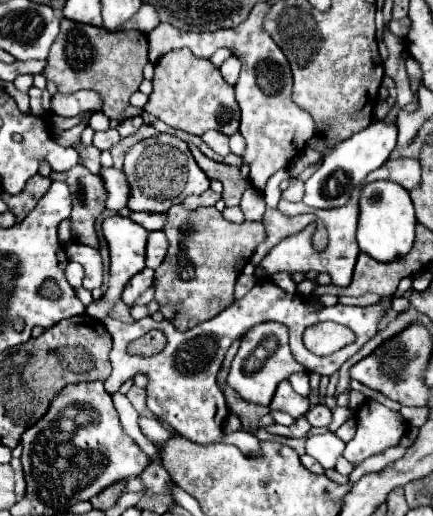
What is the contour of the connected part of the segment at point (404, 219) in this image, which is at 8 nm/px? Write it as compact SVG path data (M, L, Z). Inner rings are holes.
M373 182L367 184L361 192L359 200L359 226L357 226L357 242L359 250L375 258L377 262L393 262L413 248L415 240L415 208L409 198L409 192L393 182Z

